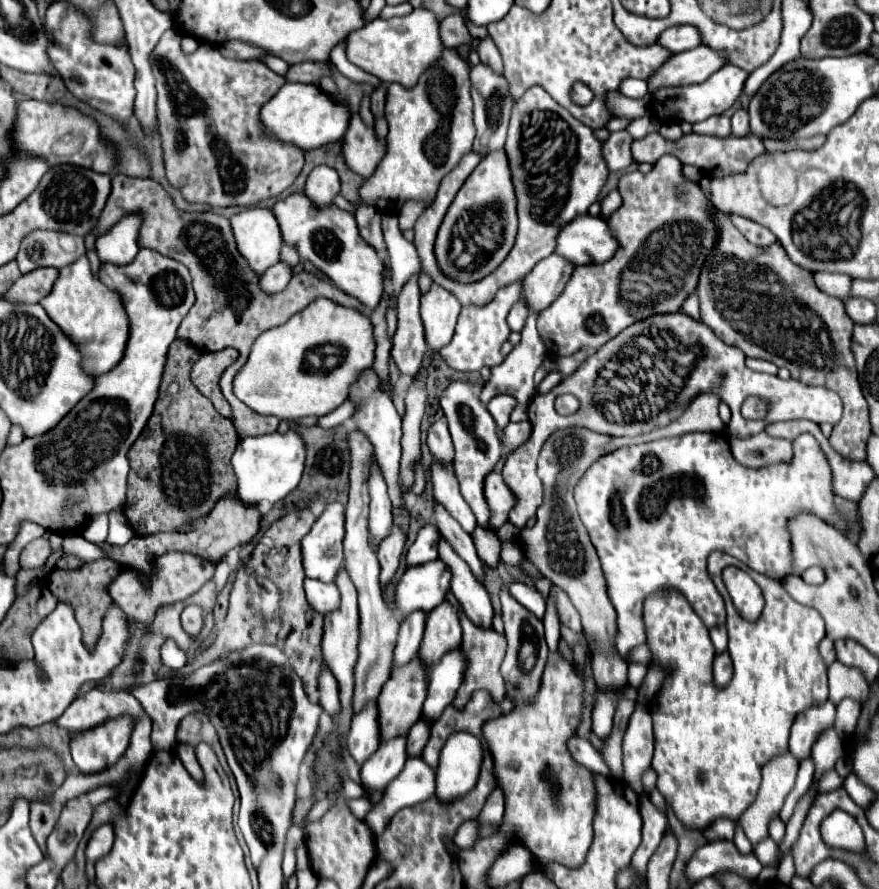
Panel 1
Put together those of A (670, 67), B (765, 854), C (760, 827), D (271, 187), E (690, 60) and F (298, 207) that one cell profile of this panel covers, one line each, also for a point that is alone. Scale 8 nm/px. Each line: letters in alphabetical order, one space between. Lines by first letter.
A E
B
C
D
F

